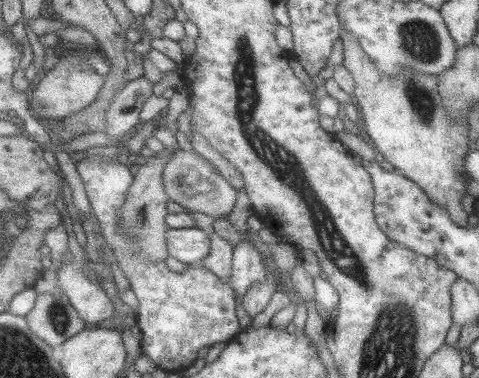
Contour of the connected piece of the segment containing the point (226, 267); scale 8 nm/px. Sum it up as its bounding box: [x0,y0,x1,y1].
[196,232,234,284]

